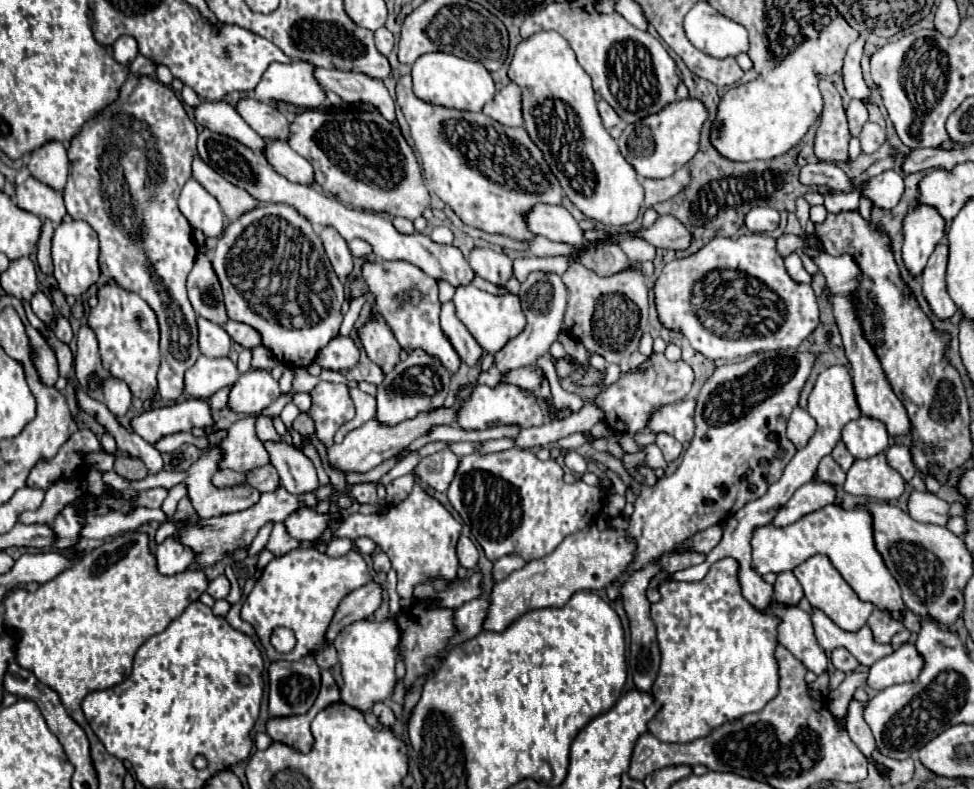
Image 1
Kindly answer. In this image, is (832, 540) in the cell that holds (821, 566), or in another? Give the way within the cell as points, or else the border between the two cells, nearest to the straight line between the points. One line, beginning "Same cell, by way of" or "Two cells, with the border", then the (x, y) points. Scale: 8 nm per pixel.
Two cells, with the border (792, 571), (813, 555), (827, 555), (833, 567), (849, 583), (853, 591), (863, 601), (872, 603), (874, 607)

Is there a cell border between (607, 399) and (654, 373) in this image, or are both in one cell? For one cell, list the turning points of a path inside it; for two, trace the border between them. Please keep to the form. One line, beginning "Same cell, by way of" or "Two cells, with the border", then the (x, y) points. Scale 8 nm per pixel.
Same cell, by way of (645, 386)

